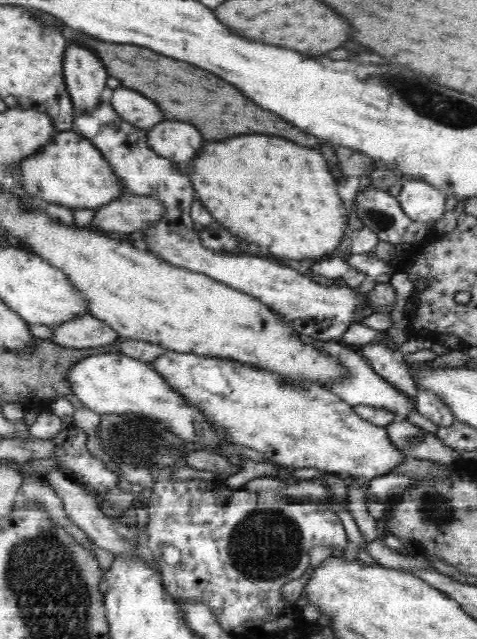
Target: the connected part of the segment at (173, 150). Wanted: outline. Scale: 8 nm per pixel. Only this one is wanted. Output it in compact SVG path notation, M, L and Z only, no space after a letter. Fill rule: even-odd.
M175 120L160 121L146 130L146 132L148 133L148 143L150 148L153 151L156 151L157 155L161 155L164 158L175 162L183 172L186 172L190 163L198 157L199 153L201 153L201 145L203 145L203 142L207 142L202 136L202 132L200 132L194 125Z

